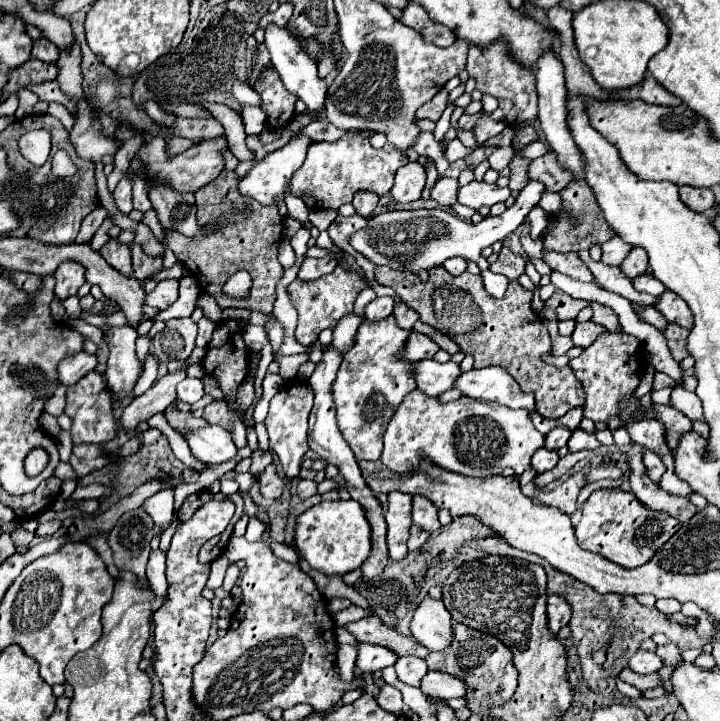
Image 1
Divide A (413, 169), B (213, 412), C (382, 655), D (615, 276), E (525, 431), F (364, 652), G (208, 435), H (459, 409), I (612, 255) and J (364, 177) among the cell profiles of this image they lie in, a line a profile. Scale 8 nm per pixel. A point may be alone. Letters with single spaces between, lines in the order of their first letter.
A
B
C F
D
E H
G
I
J

